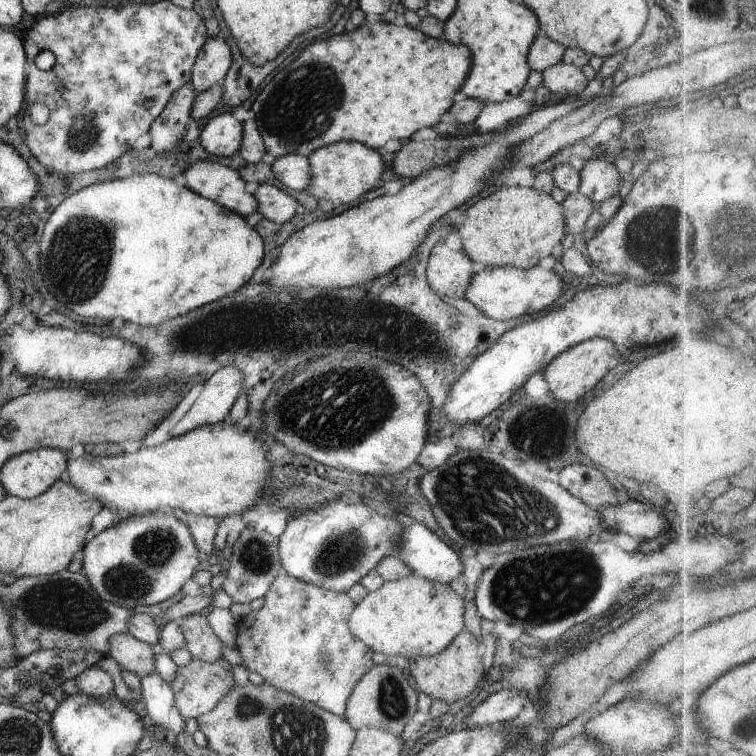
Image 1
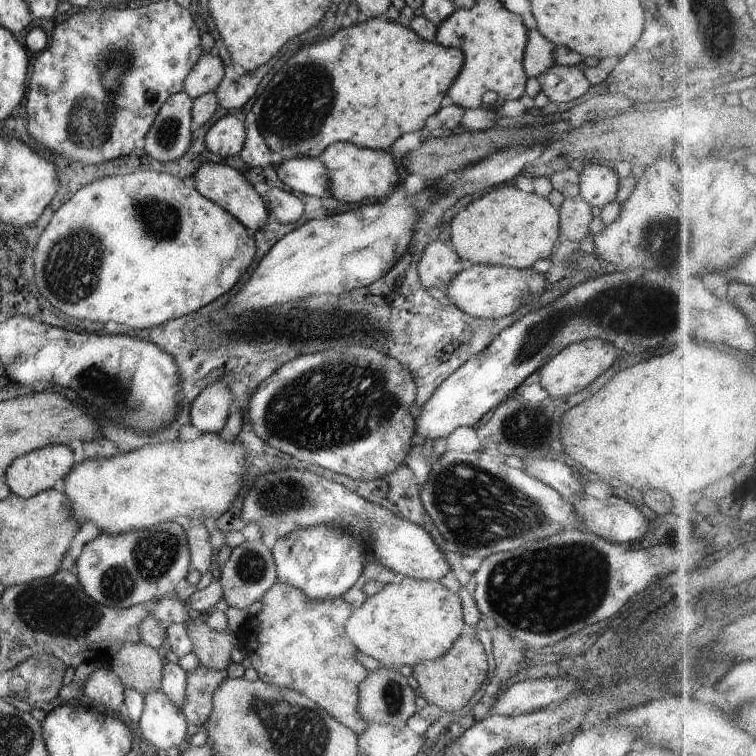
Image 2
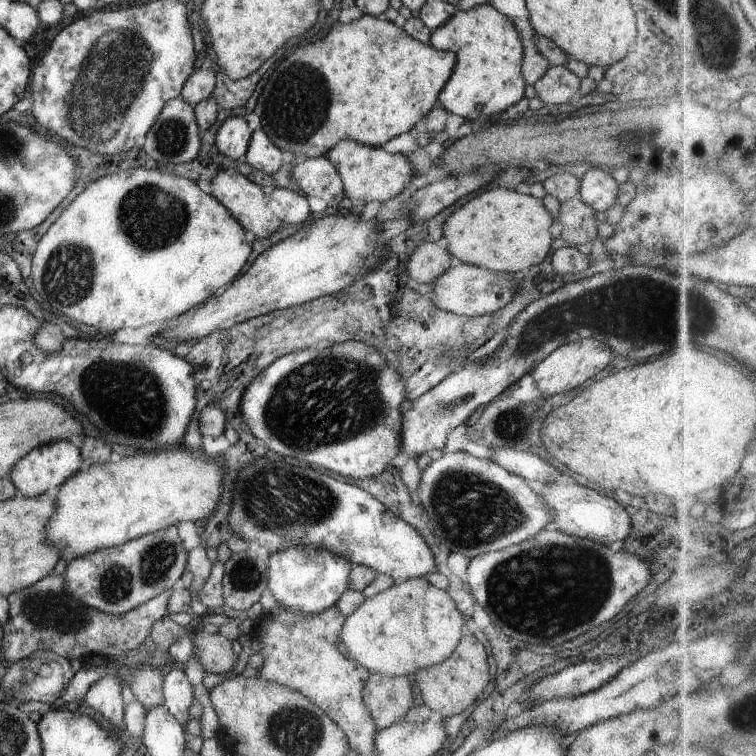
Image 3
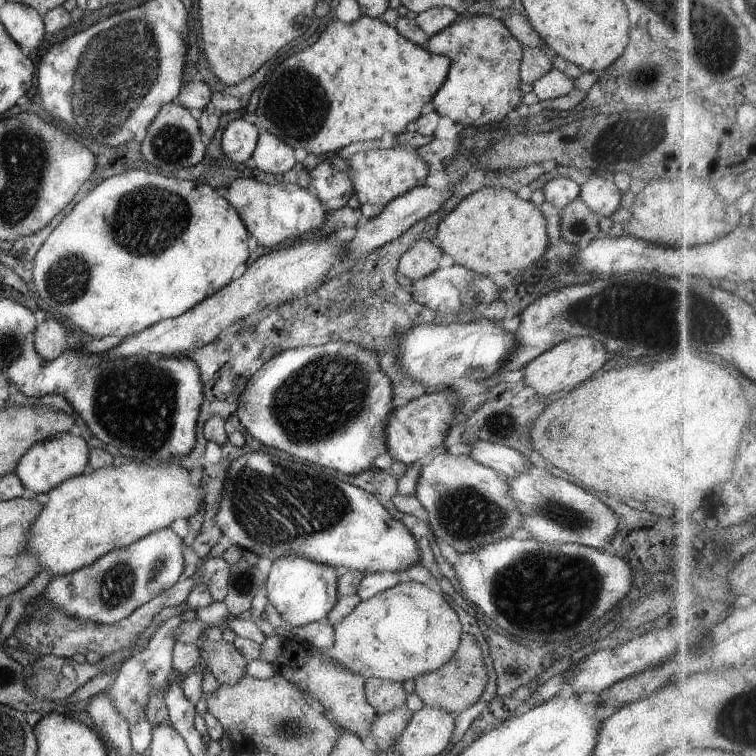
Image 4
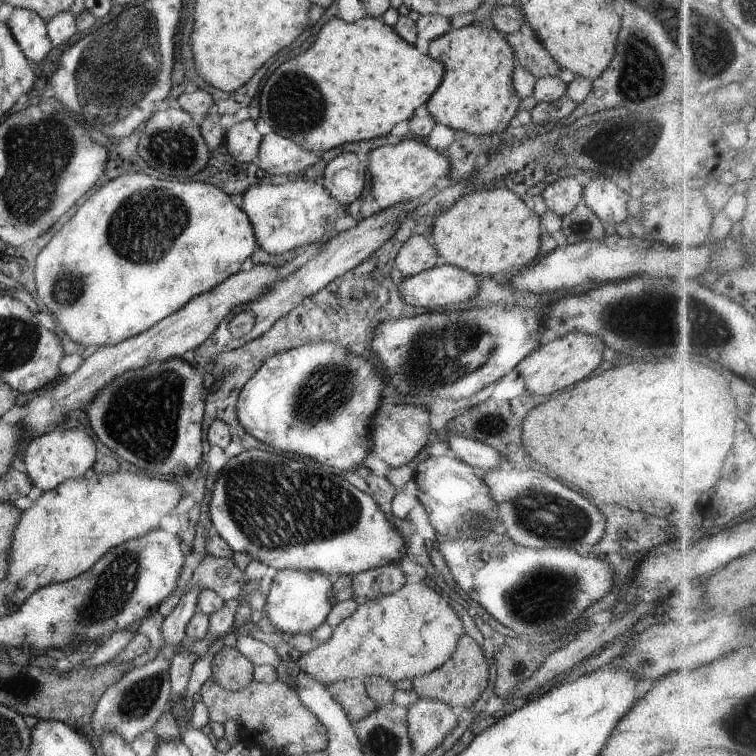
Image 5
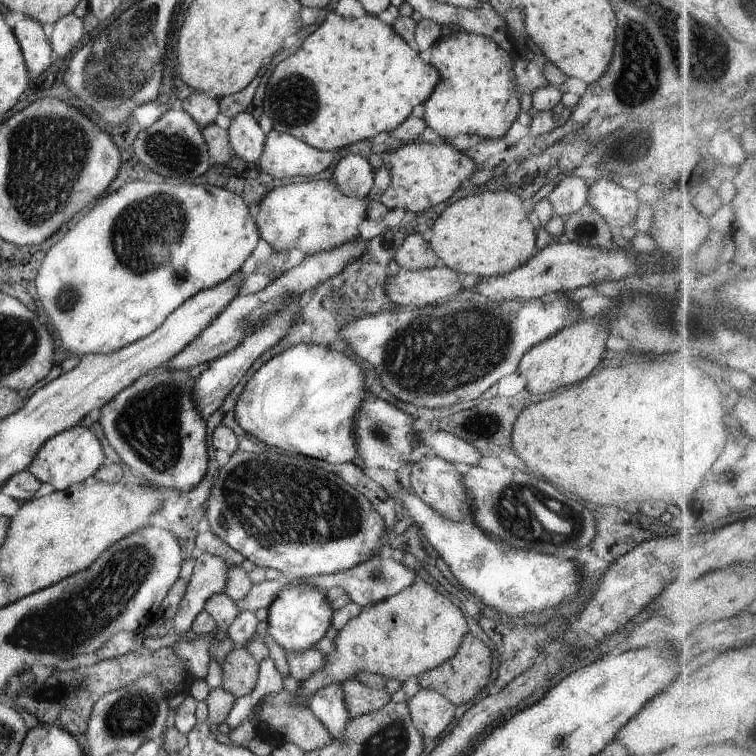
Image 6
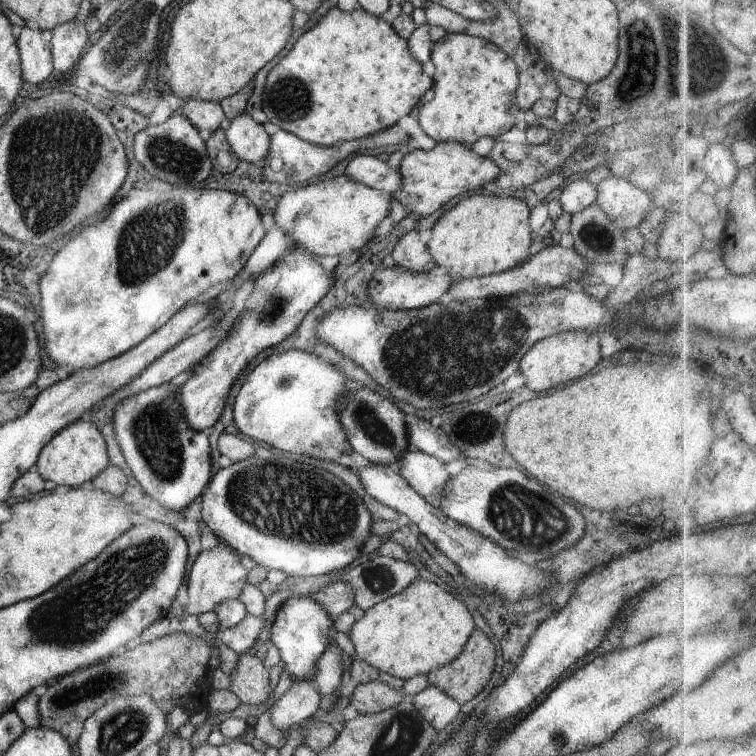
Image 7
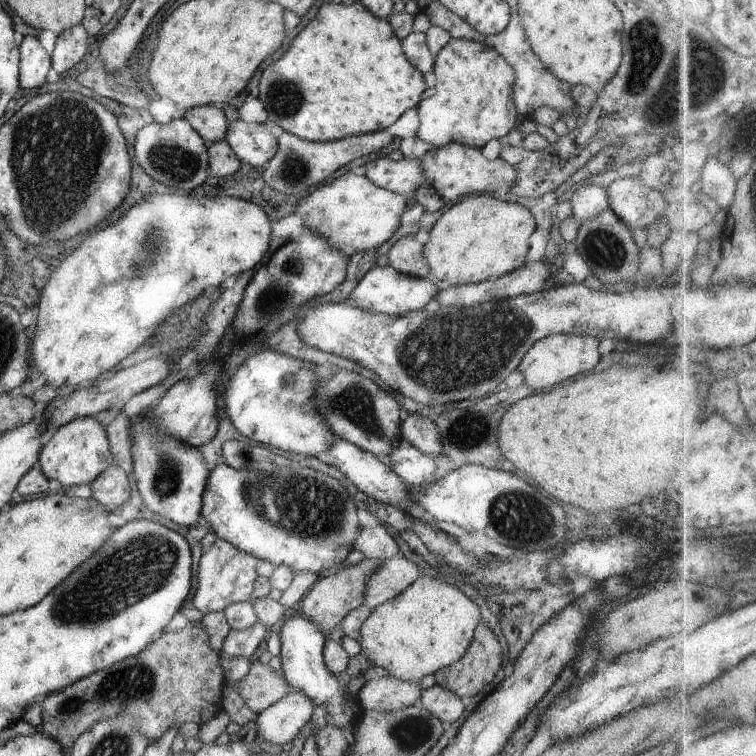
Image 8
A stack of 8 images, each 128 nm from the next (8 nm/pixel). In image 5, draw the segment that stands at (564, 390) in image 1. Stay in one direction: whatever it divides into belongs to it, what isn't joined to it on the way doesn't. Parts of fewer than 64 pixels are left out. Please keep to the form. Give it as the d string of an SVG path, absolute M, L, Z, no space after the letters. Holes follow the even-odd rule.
M568 332L566 336L556 338L548 344L540 345L536 352L525 356L515 368L522 375L526 388L532 394L548 396L553 392L563 391L574 383L584 380L602 363L605 344L599 336L583 332Z

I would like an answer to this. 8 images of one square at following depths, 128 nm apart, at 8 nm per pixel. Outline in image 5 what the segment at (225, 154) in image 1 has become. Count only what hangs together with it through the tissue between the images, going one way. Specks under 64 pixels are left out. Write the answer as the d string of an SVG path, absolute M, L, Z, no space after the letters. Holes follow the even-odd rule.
M246 114L225 132L226 152L241 163L252 163L257 158L262 134L256 129L255 121Z

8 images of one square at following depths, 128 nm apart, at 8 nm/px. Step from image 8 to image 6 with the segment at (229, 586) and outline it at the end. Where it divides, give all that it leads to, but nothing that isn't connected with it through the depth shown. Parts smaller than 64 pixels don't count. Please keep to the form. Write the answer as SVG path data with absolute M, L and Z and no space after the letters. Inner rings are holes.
M204 552L196 555L195 559L196 563L186 593L174 618L169 621L170 631L174 636L190 631L194 618L204 611L204 604L208 598L214 594L224 593L228 582L226 570L228 566L234 566L222 560L220 556Z

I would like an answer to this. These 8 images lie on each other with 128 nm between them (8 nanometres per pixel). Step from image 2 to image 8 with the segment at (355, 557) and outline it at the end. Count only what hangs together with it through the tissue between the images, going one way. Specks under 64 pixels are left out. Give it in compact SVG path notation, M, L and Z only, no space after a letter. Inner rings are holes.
M297 609L294 614L287 613L284 624L280 629L282 674L289 686L304 696L308 696L317 707L322 704L326 708L326 720L331 725L337 726L351 734L356 726L356 720L360 720L364 710L358 704L356 695L349 693L347 679L332 674L324 664L323 650L327 637L324 632L304 614ZM290 615L290 616L289 616Z

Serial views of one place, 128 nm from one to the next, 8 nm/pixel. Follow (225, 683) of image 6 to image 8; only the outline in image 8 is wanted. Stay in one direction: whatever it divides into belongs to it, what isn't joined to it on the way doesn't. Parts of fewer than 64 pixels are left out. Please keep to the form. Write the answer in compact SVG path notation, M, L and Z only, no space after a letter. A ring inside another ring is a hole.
M256 660L250 664L249 672L238 680L238 694L256 714L282 700L292 688L282 672L274 672L268 665Z

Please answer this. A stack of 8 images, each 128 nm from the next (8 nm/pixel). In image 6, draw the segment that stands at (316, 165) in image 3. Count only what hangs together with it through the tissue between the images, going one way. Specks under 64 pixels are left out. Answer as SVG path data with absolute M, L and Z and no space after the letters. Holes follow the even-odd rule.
M351 154L340 159L332 180L342 194L364 198L374 186L374 175L367 157Z

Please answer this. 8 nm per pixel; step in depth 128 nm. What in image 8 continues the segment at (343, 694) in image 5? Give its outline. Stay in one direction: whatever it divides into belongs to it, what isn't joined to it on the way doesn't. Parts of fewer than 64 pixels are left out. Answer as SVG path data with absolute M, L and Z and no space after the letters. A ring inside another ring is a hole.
M373 676L356 694L356 699L364 711L387 713L414 705L422 691L418 681L403 681L392 676Z

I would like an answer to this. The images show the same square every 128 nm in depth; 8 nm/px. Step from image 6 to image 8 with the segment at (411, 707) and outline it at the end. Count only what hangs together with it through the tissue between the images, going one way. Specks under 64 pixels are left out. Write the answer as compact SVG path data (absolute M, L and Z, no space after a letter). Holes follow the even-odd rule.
M434 684L430 688L423 689L415 704L428 710L432 716L437 716L441 723L449 725L464 714L467 701L452 694L449 690L444 690L438 684Z

